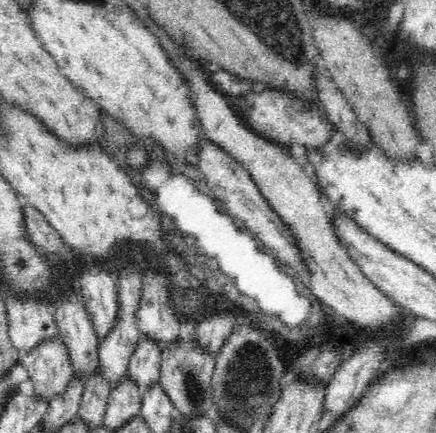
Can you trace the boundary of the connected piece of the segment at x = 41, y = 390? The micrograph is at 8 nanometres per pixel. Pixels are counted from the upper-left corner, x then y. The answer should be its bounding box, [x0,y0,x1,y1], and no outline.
[20,334,75,403]

